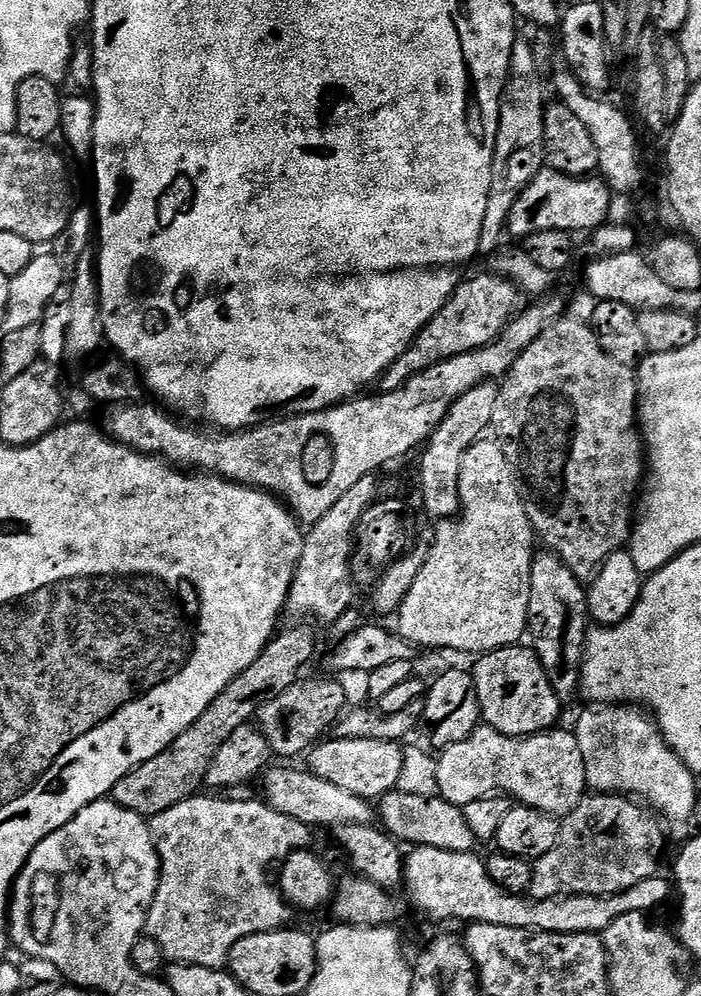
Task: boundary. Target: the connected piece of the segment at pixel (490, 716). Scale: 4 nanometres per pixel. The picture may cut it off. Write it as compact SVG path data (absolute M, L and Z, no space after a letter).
M528 646L499 648L479 657L471 669L483 723L504 736L538 736L557 727L561 701L557 700L540 660Z

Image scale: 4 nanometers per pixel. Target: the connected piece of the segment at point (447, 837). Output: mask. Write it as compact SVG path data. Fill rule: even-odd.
M411 790L400 791L385 792L378 801L379 823L393 840L408 843L408 846L450 852L471 852L477 847L476 835L471 832L461 805L441 800L439 795L418 796Z

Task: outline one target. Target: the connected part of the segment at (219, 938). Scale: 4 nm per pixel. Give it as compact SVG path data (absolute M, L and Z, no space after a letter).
M197 794L192 796L188 800L178 802L178 806L170 806L170 810L151 817L152 841L160 858L160 881L154 894L154 902L148 911L146 936L158 944L163 952L165 961L178 964L193 964L203 968L223 969L227 965L230 950L234 950L234 942L238 942L242 938L250 938L250 934L273 932L275 928L283 928L291 921L288 919L294 915L293 909L288 901L280 895L277 885L273 881L272 884L268 881L268 871L272 867L273 871L290 853L307 849L311 845L308 843L312 840L313 829L309 825L302 824L289 816L278 814L278 810L274 810L260 798L257 798L257 800L215 800L212 796L204 795Z

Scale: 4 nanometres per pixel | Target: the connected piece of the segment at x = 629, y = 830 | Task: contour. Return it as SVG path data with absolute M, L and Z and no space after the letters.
M585 794L575 810L560 820L556 845L532 864L531 899L613 896L622 890L630 890L630 886L638 886L638 882L646 882L646 878L658 872L655 822L635 799L627 795Z

